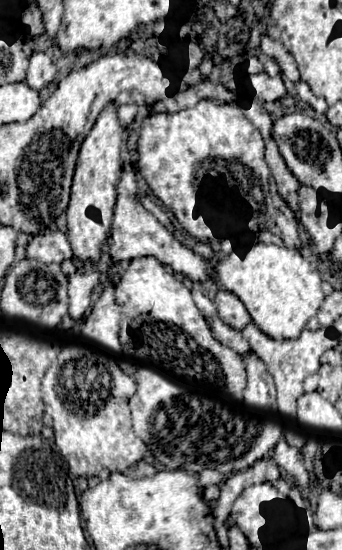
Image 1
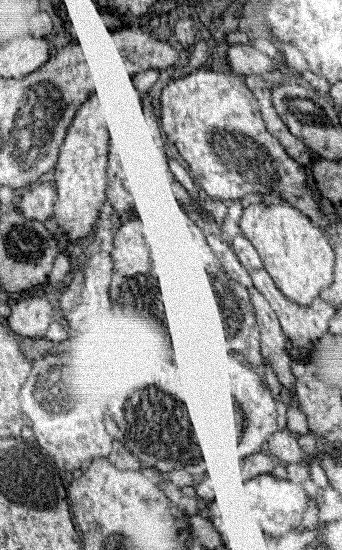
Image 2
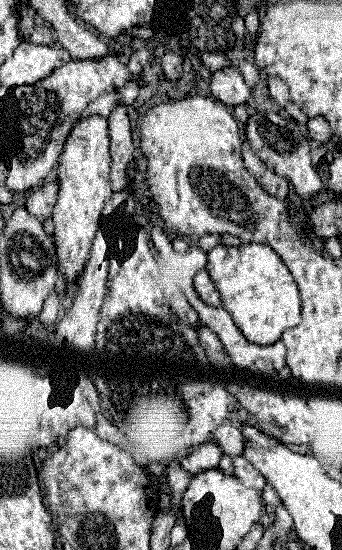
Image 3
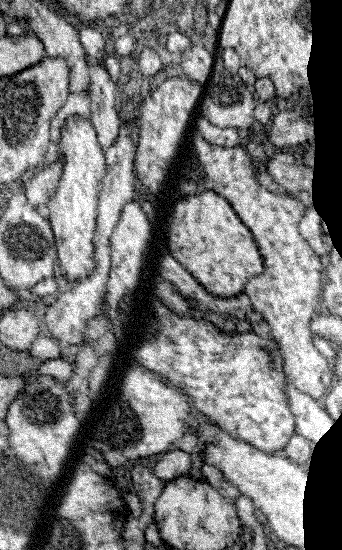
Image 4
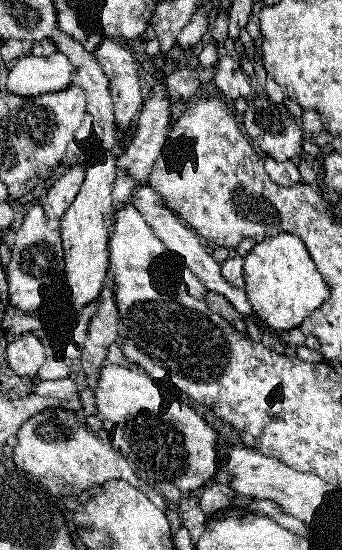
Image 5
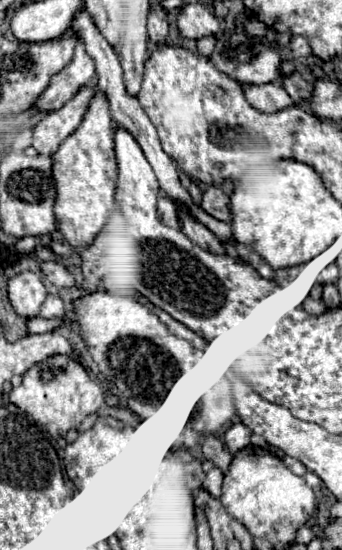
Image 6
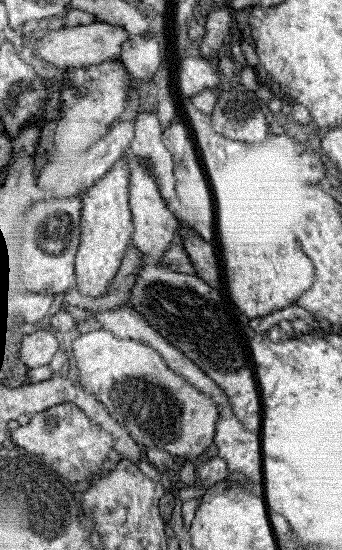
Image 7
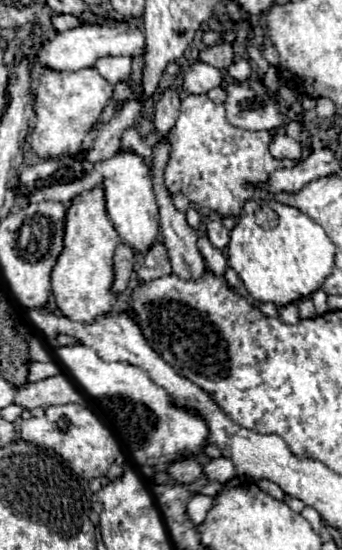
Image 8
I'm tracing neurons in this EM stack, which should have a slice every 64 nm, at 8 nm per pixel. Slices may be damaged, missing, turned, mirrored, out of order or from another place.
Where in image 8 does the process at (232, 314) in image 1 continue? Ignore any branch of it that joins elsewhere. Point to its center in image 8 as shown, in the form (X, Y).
(220, 236)

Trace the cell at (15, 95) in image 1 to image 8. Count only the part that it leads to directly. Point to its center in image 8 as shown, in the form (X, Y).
(72, 51)

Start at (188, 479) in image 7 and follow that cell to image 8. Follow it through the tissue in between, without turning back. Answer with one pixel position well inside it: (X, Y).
(185, 470)

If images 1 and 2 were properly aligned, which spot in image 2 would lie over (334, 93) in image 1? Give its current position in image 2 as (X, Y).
(337, 75)

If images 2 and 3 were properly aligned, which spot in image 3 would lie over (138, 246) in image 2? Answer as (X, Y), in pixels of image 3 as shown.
(130, 273)

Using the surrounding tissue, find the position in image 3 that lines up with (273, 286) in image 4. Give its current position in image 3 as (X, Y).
(309, 334)

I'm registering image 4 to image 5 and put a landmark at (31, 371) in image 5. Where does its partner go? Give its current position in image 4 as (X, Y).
(20, 351)

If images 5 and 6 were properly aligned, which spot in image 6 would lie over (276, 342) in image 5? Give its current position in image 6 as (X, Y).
(276, 282)

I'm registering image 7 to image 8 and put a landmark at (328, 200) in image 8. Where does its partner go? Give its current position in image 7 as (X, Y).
(307, 210)

